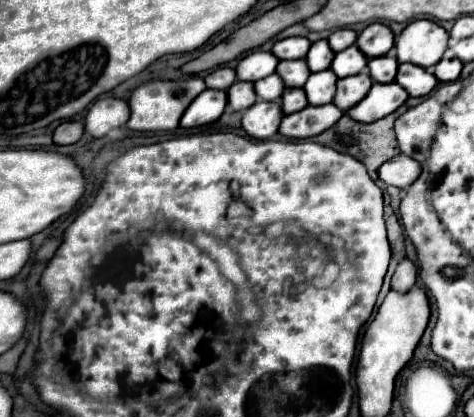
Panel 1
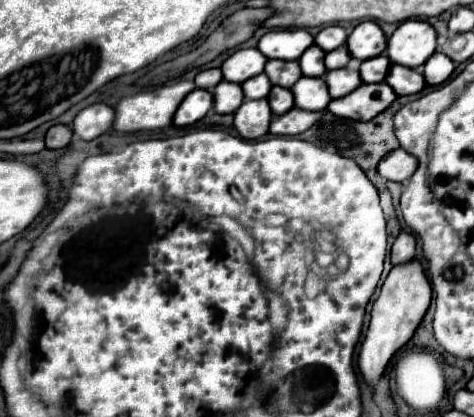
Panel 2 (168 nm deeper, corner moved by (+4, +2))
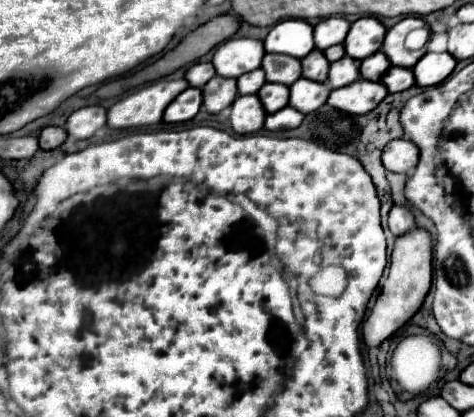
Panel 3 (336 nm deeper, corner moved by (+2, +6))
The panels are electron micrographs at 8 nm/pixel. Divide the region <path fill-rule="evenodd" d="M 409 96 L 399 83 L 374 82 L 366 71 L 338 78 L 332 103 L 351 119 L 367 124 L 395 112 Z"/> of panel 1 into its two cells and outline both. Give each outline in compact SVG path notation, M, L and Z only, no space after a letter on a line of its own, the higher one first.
M368 72L338 78L336 84L336 95L332 101L345 113L356 103L360 103L371 89L373 82Z
M395 81L384 84L373 82L365 98L353 105L346 114L359 123L372 123L395 112L409 96L405 88Z

